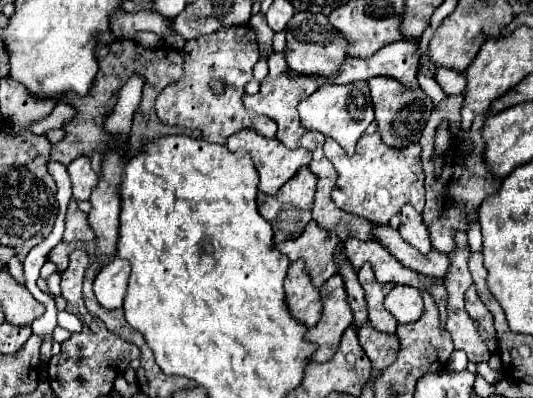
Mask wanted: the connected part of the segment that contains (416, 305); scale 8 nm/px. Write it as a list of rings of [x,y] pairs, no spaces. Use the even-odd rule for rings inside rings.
[[[394,286],[384,300],[384,306],[400,324],[416,322],[424,312],[422,294],[414,286]]]

